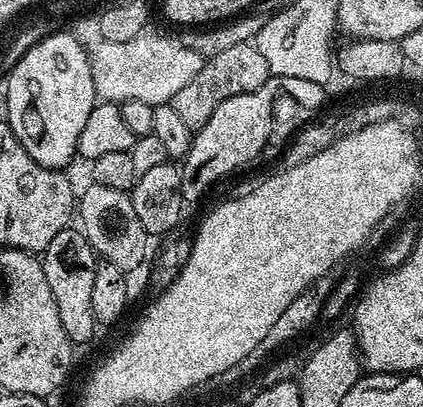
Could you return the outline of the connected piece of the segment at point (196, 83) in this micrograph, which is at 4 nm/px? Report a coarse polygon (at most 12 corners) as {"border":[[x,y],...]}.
{"border":[[254,42],[231,43],[170,105],[193,129],[272,76]]}

